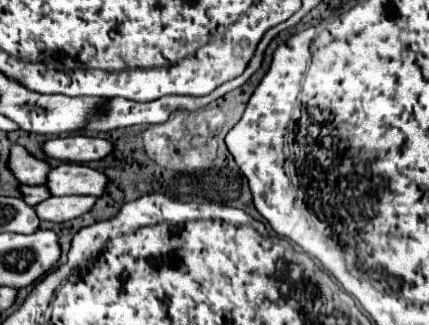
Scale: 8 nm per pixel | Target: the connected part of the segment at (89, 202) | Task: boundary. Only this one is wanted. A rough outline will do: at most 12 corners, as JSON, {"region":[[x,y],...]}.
{"region":[[48,197],[40,221],[64,223],[90,211],[96,197]]}

